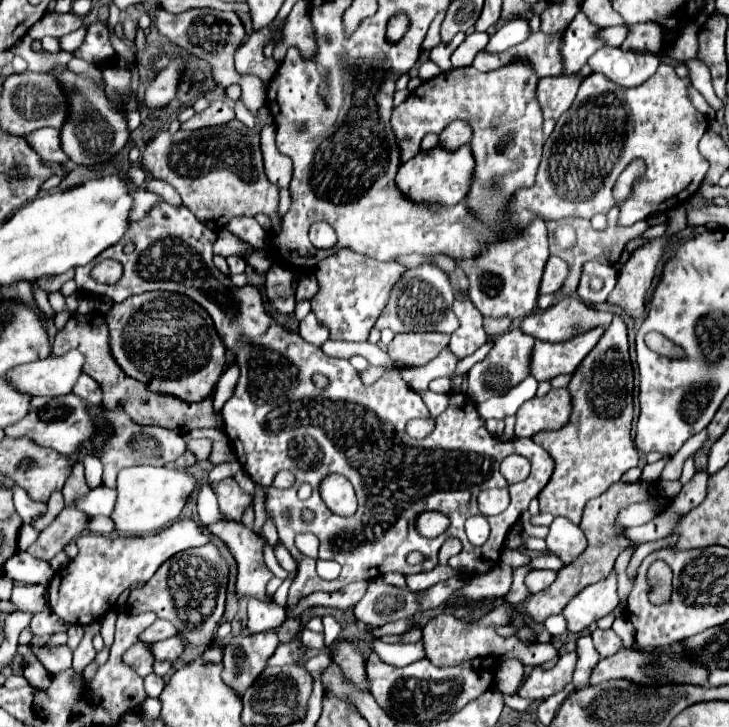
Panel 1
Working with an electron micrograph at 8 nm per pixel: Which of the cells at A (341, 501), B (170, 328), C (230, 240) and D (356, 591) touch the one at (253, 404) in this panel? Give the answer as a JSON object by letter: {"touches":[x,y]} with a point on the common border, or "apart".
{"A":{"touches":[325,502]},"B":{"touches":[190,299]},"C":{"touches":[213,244]},"D":{"touches":[328,591]}}

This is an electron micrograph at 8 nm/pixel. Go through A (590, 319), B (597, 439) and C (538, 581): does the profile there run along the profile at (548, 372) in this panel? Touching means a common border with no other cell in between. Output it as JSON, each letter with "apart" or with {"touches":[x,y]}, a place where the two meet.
{"A":{"touches":[572,336]},"B":{"touches":[589,352]},"C":"apart"}

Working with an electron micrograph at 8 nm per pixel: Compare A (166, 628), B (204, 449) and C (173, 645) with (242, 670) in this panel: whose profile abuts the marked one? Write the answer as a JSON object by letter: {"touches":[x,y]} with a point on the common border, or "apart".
{"A":"apart","B":"apart","C":"apart"}

